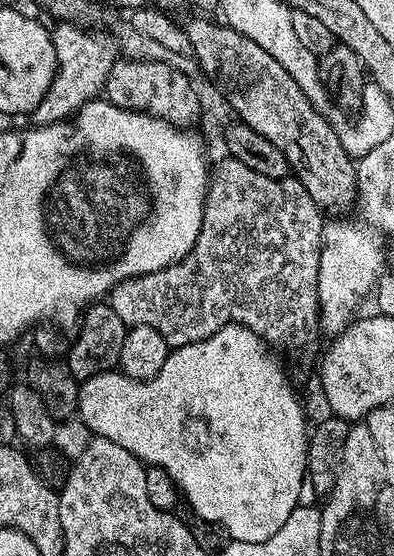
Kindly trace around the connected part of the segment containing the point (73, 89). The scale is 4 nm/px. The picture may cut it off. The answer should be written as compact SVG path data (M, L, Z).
M62 20L57 23L58 27L53 27L58 71L54 74L44 100L40 100L40 104L32 112L32 122L35 126L65 122L81 106L95 101L105 91L108 72L112 70L112 64L120 57L120 47L113 33L85 30L76 23L77 21L74 20Z

